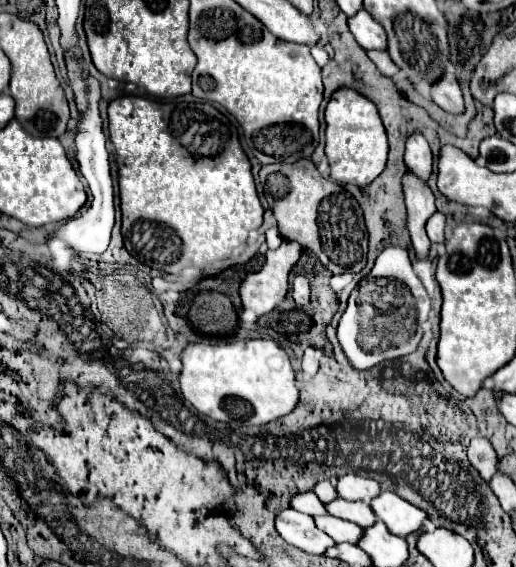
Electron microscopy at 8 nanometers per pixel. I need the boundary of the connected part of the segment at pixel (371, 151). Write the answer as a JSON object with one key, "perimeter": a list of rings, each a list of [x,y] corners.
{"perimeter":[[[339,87],[325,109],[325,123],[325,155],[331,165],[331,179],[361,187],[379,177],[387,161],[387,135],[377,105],[349,87]]]}

